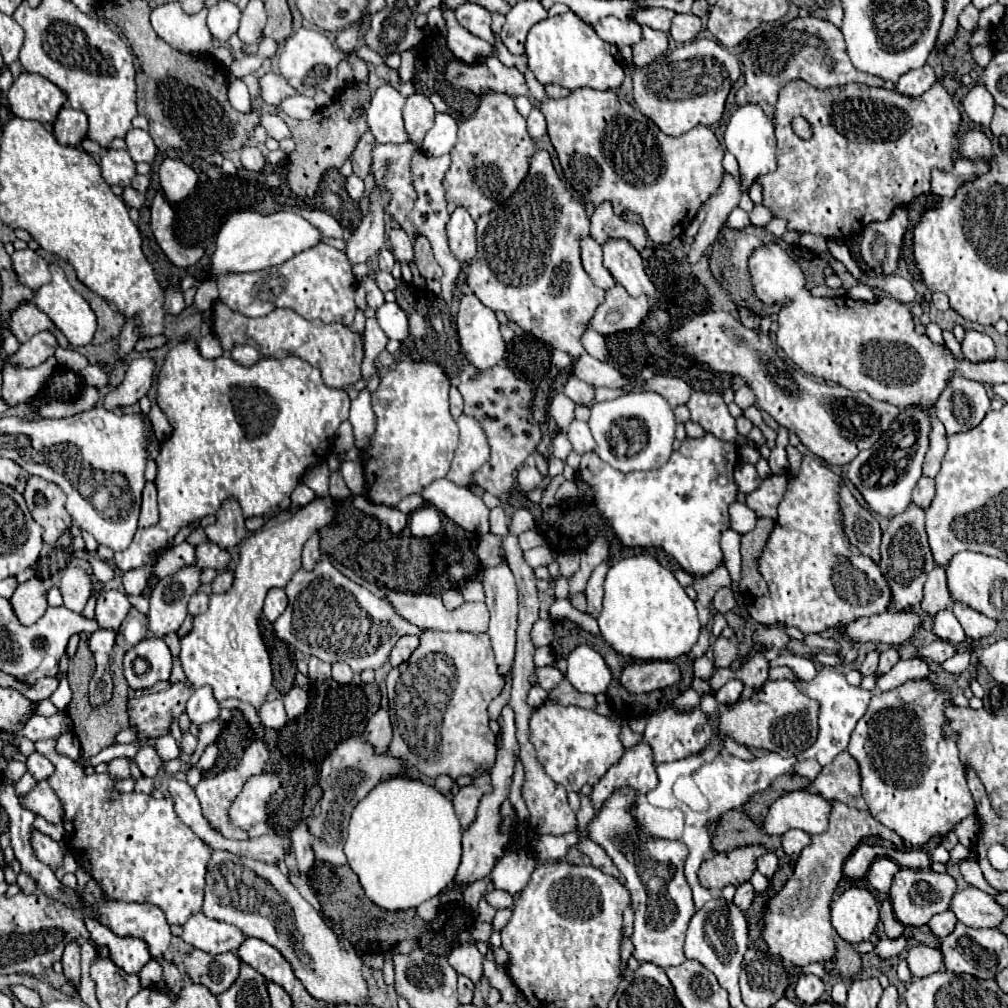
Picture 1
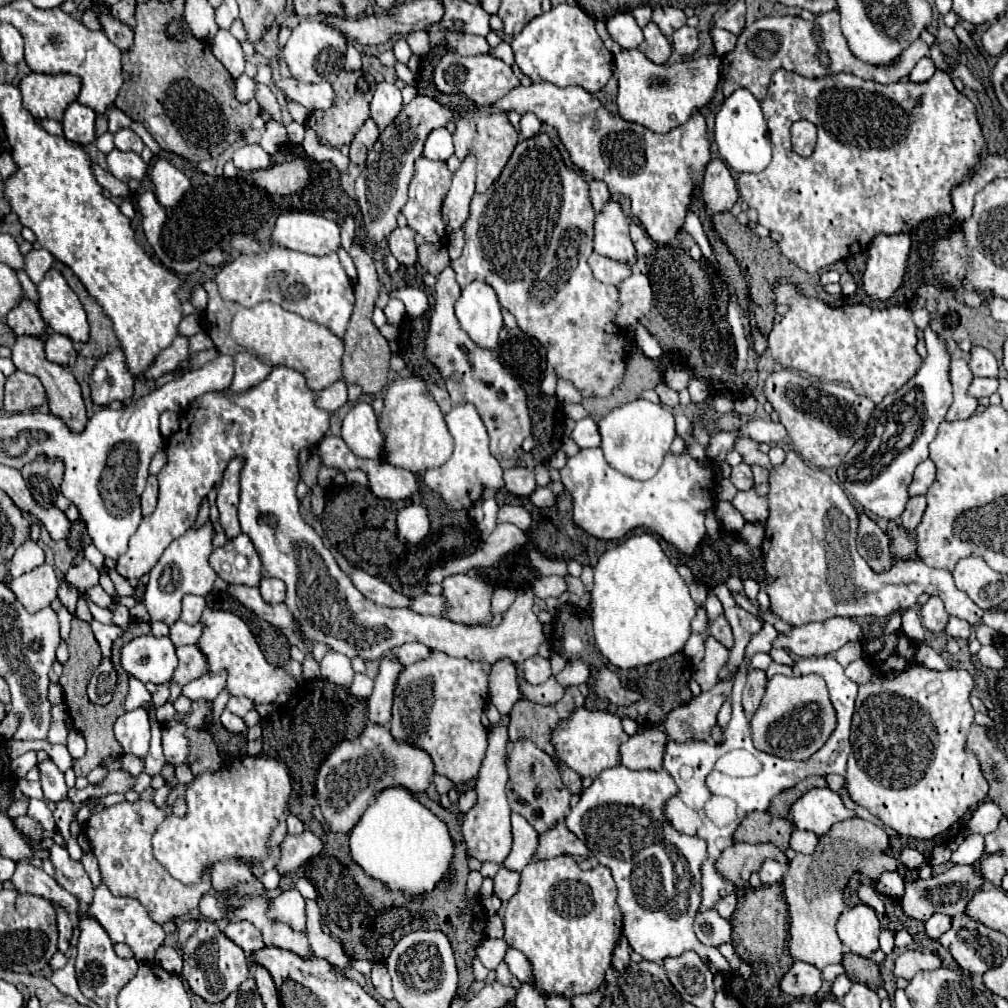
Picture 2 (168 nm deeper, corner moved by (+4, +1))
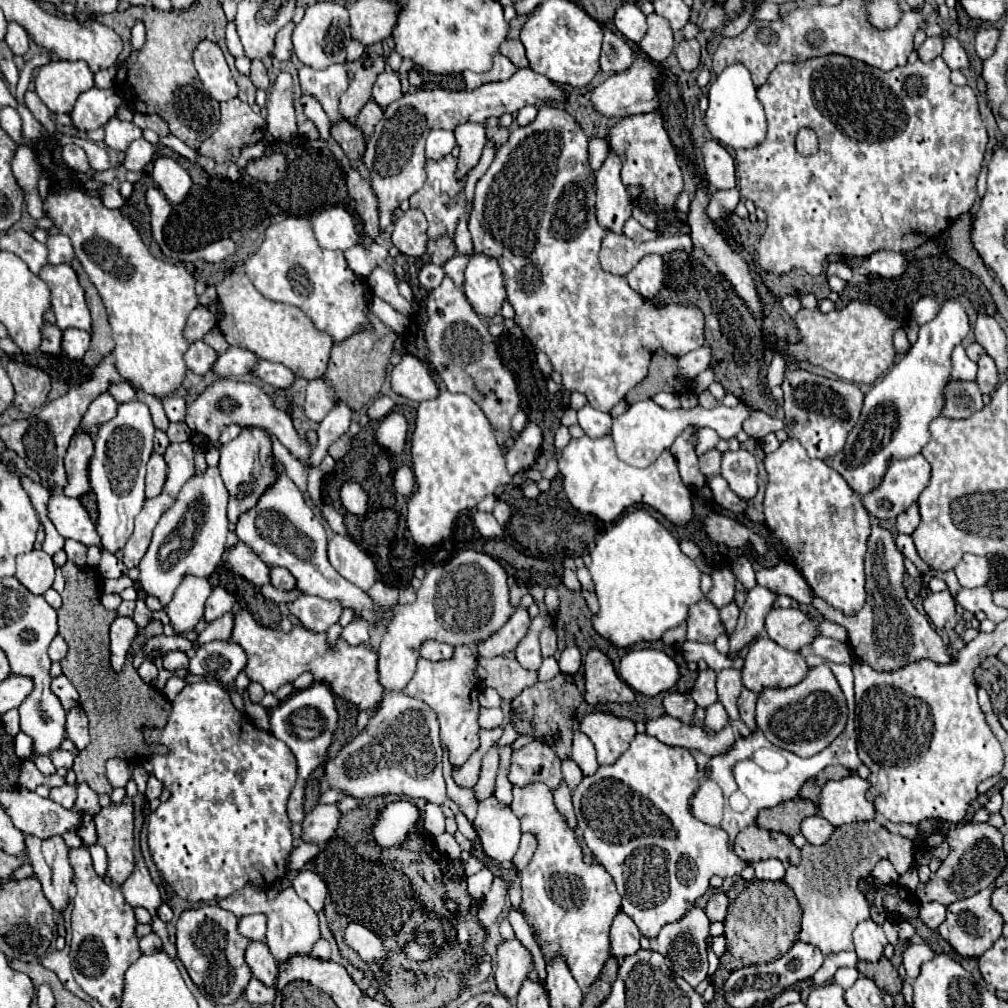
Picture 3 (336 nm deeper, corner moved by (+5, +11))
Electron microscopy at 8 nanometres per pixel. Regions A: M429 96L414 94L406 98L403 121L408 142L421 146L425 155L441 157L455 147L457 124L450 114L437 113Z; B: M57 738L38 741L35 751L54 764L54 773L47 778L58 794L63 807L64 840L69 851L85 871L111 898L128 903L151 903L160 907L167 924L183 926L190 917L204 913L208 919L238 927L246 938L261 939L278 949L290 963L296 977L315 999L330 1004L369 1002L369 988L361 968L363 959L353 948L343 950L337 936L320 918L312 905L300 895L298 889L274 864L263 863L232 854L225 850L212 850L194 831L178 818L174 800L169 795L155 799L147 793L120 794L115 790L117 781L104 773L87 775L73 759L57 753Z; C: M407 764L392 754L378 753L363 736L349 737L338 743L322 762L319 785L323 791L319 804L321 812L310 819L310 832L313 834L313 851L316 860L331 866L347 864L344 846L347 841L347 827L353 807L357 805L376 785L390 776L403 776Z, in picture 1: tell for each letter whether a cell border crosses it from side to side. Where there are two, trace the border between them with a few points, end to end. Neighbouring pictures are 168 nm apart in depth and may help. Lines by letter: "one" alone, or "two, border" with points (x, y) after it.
A: two, border (437, 113), (434, 116), (431, 127), (425, 133), (421, 145)
B: two, border (213, 850), (206, 866), (201, 911)
C: one

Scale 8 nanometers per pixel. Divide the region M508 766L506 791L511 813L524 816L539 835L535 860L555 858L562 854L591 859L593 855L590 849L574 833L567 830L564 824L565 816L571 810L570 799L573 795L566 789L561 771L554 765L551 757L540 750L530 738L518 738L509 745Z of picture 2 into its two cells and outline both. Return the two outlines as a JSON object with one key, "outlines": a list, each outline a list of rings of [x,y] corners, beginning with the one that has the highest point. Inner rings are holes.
{"outlines":[[[[530,738],[515,739],[509,745],[508,766],[506,791],[511,813],[524,816],[538,835],[565,821],[565,816],[571,810],[570,799],[573,795],[566,789],[561,771],[545,751],[540,750]]],[[[564,821],[558,822],[558,825],[548,832],[539,834],[539,846],[535,852],[535,860],[555,858],[562,854],[583,859],[593,857],[586,844],[570,830],[567,830]]]]}

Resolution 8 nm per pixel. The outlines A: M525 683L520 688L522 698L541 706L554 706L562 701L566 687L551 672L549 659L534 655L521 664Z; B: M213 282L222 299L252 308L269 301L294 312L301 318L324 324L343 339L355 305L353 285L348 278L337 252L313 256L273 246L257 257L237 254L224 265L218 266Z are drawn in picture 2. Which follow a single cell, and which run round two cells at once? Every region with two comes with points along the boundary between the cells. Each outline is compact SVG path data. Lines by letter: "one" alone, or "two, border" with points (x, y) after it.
A: two, border (552, 676), (536, 685), (528, 681), (525, 682)
B: one

